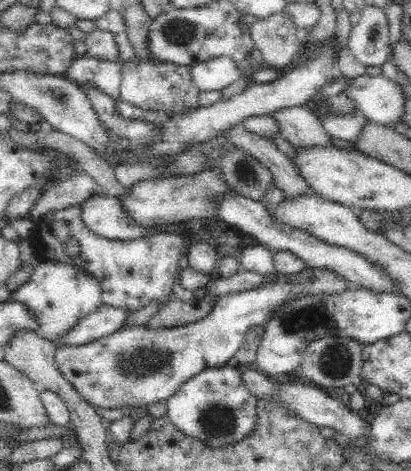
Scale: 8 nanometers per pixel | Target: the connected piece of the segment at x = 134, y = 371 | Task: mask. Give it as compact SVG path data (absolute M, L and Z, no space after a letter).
M307 266L295 275L279 274L275 282L270 282L261 288L219 296L217 304L199 321L177 327L127 326L83 345L59 346L55 351L57 370L61 371L65 380L73 384L73 388L90 404L93 403L103 409L134 407L137 413L145 412L149 405L167 401L181 384L191 379L194 374L210 367L223 367L231 363L231 359L244 342L248 329L252 325L264 325L269 316L272 316L272 313L285 301L299 299L305 295L331 297L337 293L345 293L349 288L351 286L344 277L339 277L328 269L313 269Z

